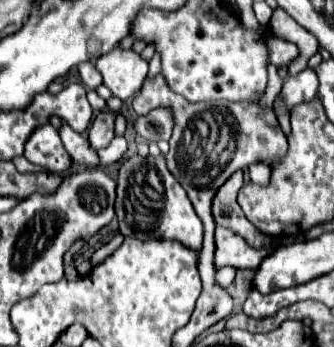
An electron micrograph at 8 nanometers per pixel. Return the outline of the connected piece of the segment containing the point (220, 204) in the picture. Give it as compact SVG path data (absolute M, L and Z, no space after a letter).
M236 171L222 187L220 191L216 191L214 199L212 199L212 215L214 215L214 221L216 225L220 227L228 227L232 231L236 231L240 237L246 239L248 245L252 247L272 247L274 243L278 243L276 237L270 237L270 235L264 235L260 233L248 219L246 215L242 213L238 201L236 201L236 195L242 187L242 171Z

